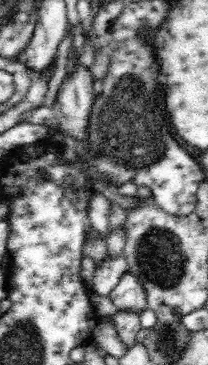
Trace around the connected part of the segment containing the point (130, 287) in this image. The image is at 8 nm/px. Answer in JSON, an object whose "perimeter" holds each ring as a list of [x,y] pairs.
{"perimeter":[[[129,271],[121,275],[109,297],[119,310],[139,310],[148,315],[146,291],[138,277]]]}

